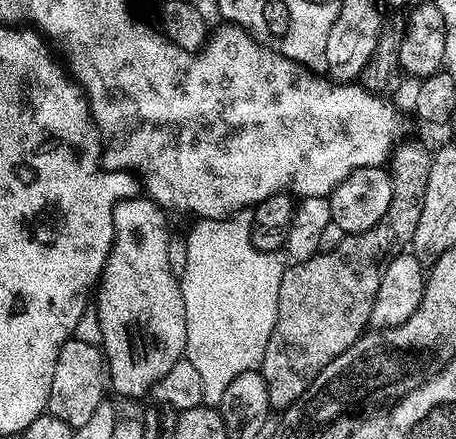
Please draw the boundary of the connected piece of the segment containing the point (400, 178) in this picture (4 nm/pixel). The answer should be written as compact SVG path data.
M404 142L393 149L390 155L390 173L392 176L392 199L390 200L390 208L386 208L386 216L382 216L382 220L378 220L378 224L374 224L374 228L366 228L366 232L358 232L357 234L345 234L342 244L338 244L338 248L334 248L331 252L321 252L316 254L310 260L305 262L292 262L287 267L282 276L282 280L278 284L278 316L274 320L274 332L270 332L270 340L266 344L266 352L261 360L258 372L266 380L266 392L270 396L270 404L273 411L283 412L288 407L294 405L306 392L306 388L310 388L310 384L314 380L314 376L318 376L318 372L322 372L322 368L326 368L326 364L330 364L330 360L334 360L342 352L346 352L346 348L350 348L355 344L361 334L369 329L370 312L374 308L374 296L378 296L378 284L382 284L382 272L390 264L390 260L394 260L399 254L405 253L412 245L412 237L414 236L414 228L418 228L418 216L422 216L422 204L424 203L424 193L426 192L426 180L430 176L430 168L432 167L432 154L420 142Z

